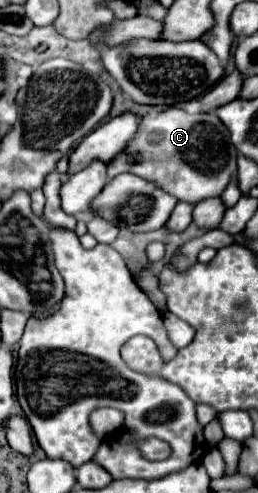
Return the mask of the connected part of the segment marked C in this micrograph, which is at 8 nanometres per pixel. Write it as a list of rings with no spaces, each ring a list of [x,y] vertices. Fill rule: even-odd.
[[[166,108],[158,114],[146,114],[140,118],[138,132],[128,146],[108,162],[108,176],[122,172],[136,174],[144,180],[156,182],[158,188],[172,194],[178,202],[198,204],[206,198],[218,198],[230,184],[236,170],[236,150],[228,142],[226,150],[226,126],[220,118],[210,114],[188,114],[180,108]]]

